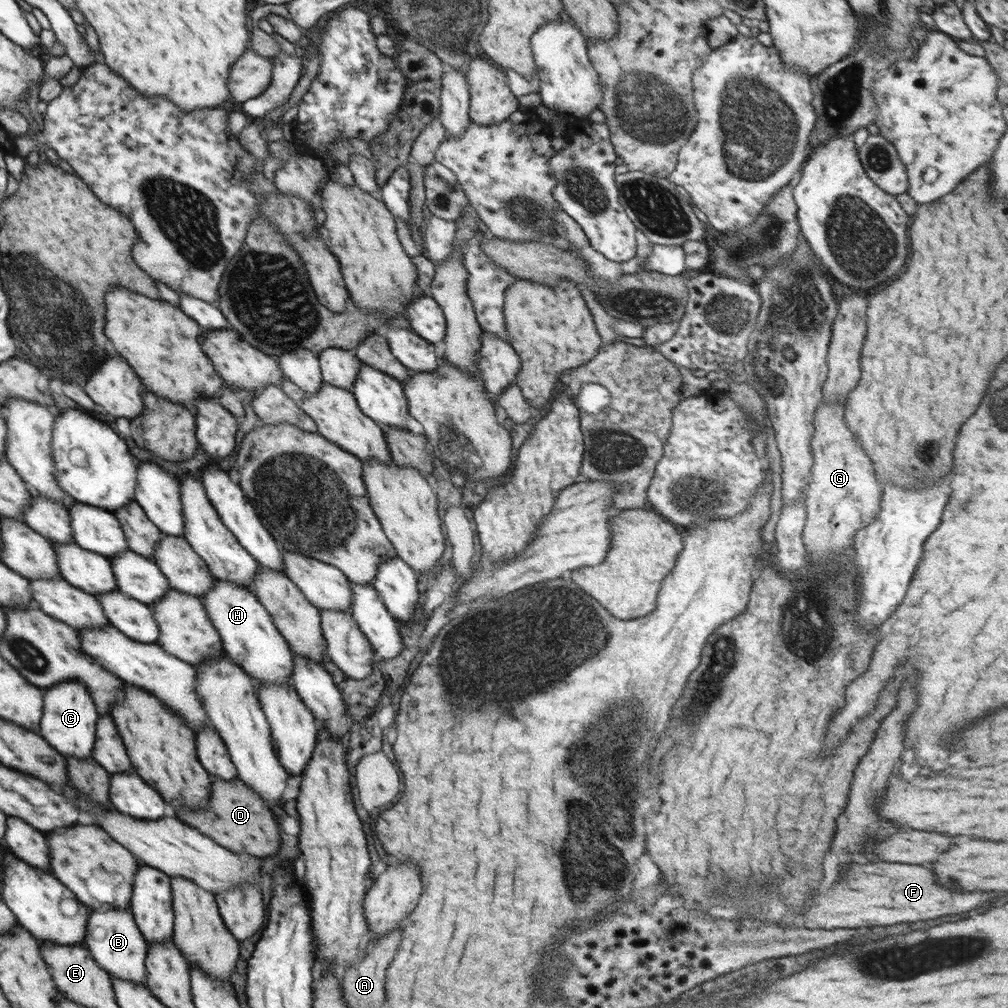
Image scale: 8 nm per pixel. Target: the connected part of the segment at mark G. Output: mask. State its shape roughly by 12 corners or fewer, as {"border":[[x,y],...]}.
{"border":[[842,403],[816,408],[802,538],[844,552],[880,512],[880,484]]}

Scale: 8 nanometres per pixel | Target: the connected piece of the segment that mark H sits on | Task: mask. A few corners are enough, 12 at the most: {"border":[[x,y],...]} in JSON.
{"border":[[216,577],[201,596],[226,656],[292,684],[293,652],[258,596]]}

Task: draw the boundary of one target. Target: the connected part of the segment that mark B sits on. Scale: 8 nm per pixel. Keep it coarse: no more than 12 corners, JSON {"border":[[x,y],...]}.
{"border":[[93,910],[84,944],[112,978],[147,981],[131,910]]}

